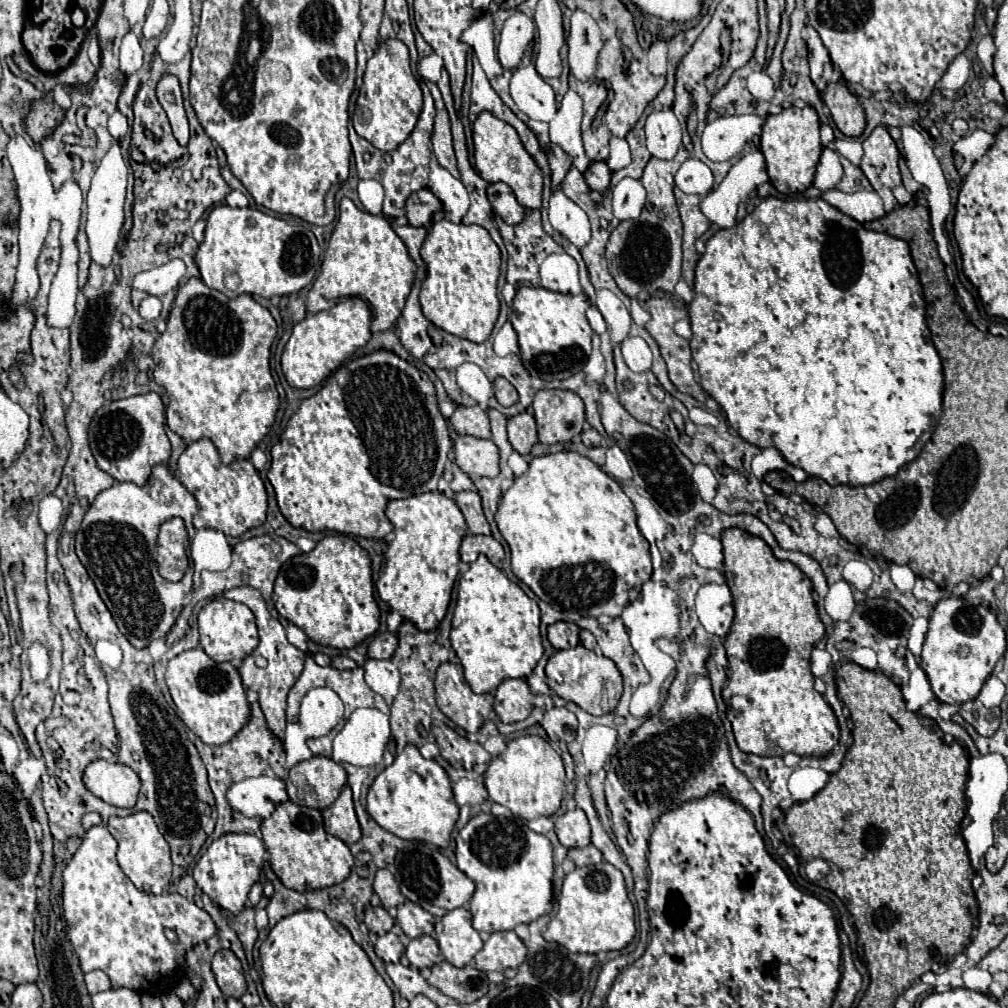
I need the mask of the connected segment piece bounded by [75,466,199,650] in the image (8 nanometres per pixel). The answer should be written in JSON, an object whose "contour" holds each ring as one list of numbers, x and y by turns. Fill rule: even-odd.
{"contour":[[155,466,149,482,141,488,131,482,119,482,103,490,89,506,81,528,75,534,75,552,81,564,95,582,97,592,121,634,139,650,169,634,181,614,185,594,191,590,193,580,193,568,179,582,169,582,159,576,155,564,159,526,165,520,179,516,187,526,189,538,193,538,195,528,191,520,197,510,195,498,183,488,177,476,171,474,167,466]]}

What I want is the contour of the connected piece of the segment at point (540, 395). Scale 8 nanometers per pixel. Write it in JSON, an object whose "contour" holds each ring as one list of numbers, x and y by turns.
{"contour":[[541,390,533,398,539,442,571,442,585,424,583,400,569,390]]}

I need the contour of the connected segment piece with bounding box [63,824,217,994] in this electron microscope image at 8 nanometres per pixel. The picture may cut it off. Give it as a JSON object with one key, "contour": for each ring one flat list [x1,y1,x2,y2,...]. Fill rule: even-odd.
{"contour":[[91,826,85,832,79,850,73,854,67,868,63,870,63,910,67,918,67,936,81,960,83,972,103,970,109,976,113,988,127,986,137,992,161,994,183,978,183,972,177,966,177,958,185,956,191,946,211,938,217,932,217,926,203,908,199,908,195,902,189,902,181,894,165,892,161,896,153,896,139,892,119,868,115,852,117,842,109,834,107,826],[163,928,173,928,177,932,177,944,171,944,167,940]]}

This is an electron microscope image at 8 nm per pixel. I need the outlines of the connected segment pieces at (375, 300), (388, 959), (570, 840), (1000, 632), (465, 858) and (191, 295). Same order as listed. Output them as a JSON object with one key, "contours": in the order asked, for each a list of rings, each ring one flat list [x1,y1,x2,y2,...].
{"contours":[[[343,198,339,204,339,222,335,224,333,236,325,250,321,272,307,294,307,312,317,314,325,310,331,300,359,296,373,308,371,332,383,332,389,330,401,316,413,278,415,264,401,238,389,226,387,218,371,216,359,210,349,198]],[[387,932,387,934,379,936,379,940,377,940,377,944,375,944,375,954,377,954,385,964,391,964,391,962,397,964,403,952,405,952,405,948,403,948,401,940,397,938,397,934,393,934,393,932]],[[567,810,555,820,555,832,565,848,583,848,591,844,591,830,583,810]],[[947,598,947,600,937,602,937,606,929,618,929,632,925,636,923,654,921,654,919,664,925,670,931,690,937,700,943,704,961,706,963,702,977,698,981,686,991,676,997,660,1003,658,1003,654,1005,654,1005,630,997,622,995,614,989,608,973,606,961,598]],[[477,814,459,830,455,842,457,868,475,882,469,910,477,932,513,930,517,924,529,924,553,910,553,848,543,834,529,830,523,820]],[[189,278,183,286,179,286,167,320,167,330,153,346,153,380,163,386,169,396,167,426,183,440,209,438,217,446,223,464,249,458,255,446,271,430,279,408,279,394,269,370,269,350,275,334,277,324,271,312,249,294,239,294,229,300,221,292,207,288,199,278]]]}

